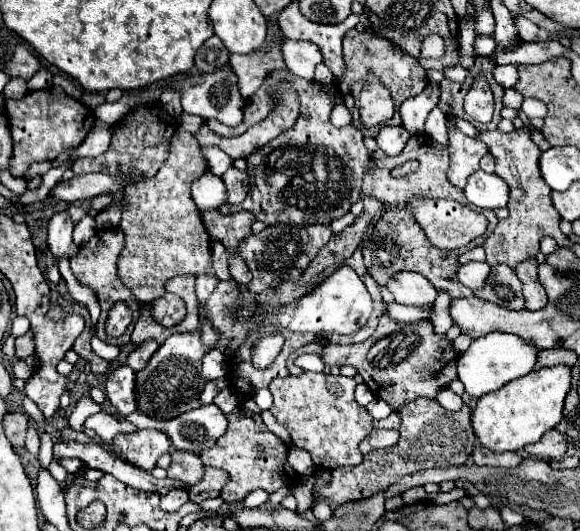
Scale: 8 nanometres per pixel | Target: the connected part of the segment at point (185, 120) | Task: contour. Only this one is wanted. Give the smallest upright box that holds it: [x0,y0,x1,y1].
[179,114,203,136]

